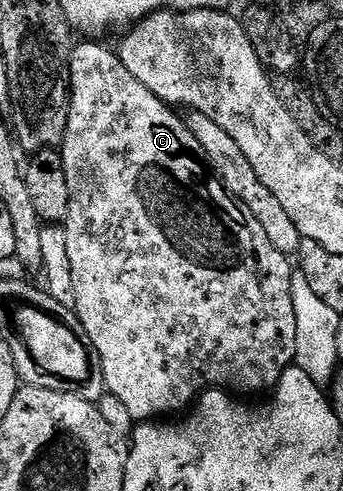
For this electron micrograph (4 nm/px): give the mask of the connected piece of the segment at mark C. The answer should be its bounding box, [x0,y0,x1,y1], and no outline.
[60,43,296,422]

